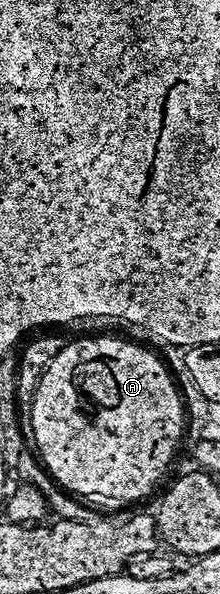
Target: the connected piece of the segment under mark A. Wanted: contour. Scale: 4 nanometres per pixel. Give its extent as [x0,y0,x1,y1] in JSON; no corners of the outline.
[28,337,184,501]

